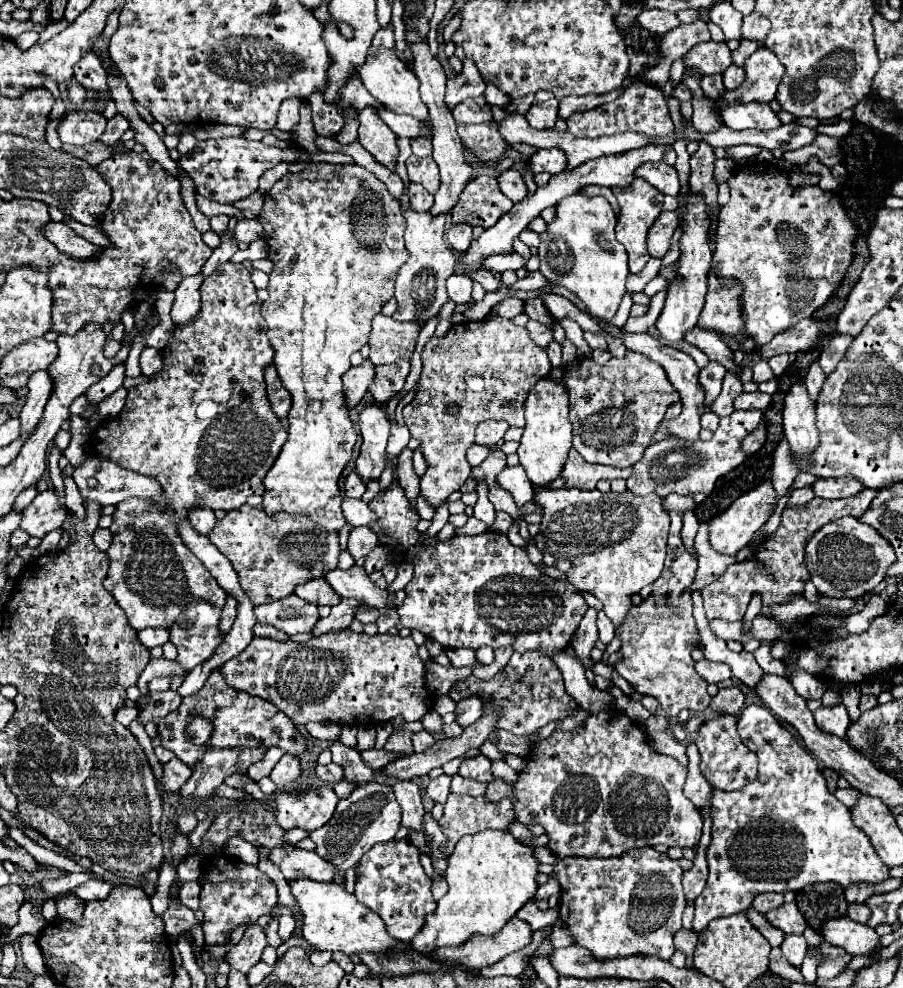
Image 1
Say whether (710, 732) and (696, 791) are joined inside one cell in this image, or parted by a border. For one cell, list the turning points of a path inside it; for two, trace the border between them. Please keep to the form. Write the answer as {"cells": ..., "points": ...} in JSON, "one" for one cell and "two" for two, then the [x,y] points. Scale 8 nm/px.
{"cells":"two","points":[[692,740],[700,751],[700,772],[710,783],[710,786],[715,789]]}

